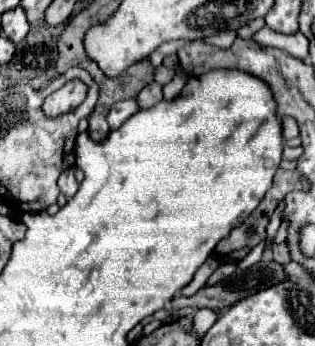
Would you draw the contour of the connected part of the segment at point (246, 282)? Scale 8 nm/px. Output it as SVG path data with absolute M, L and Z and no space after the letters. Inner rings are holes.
M262 259L258 263L252 265L252 269L246 271L236 271L234 275L230 275L226 281L212 285L212 287L202 287L198 293L194 293L192 297L174 297L172 305L174 309L182 309L182 307L210 307L210 309L228 309L234 303L238 303L244 297L250 297L266 287L278 285L286 279L284 267L276 261L268 261Z

